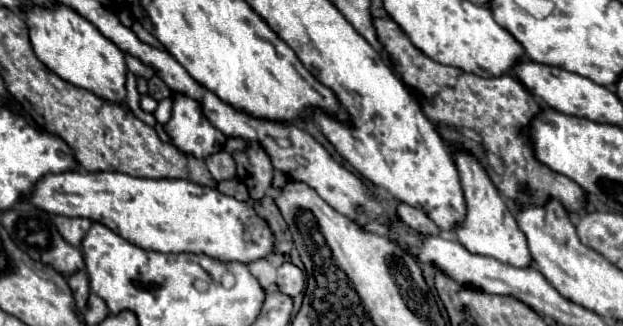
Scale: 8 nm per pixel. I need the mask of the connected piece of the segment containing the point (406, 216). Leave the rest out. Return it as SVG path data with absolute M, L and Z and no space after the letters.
M405 202L397 204L397 216L403 224L407 224L411 230L415 230L419 234L437 234L439 232L439 228L421 210L417 210Z

